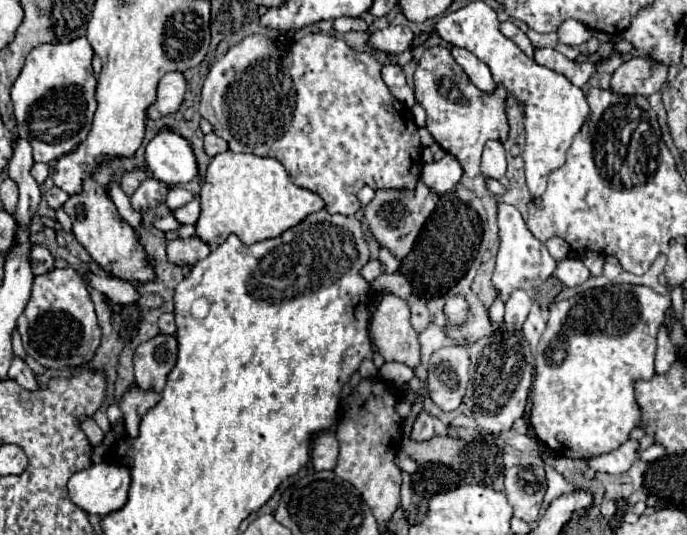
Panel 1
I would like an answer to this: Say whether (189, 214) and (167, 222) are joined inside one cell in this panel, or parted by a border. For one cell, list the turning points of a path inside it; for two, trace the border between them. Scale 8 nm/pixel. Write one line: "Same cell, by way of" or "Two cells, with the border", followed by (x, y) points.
Two cells, with the border (173, 213), (173, 216), (175, 216), (175, 218), (182, 225)

